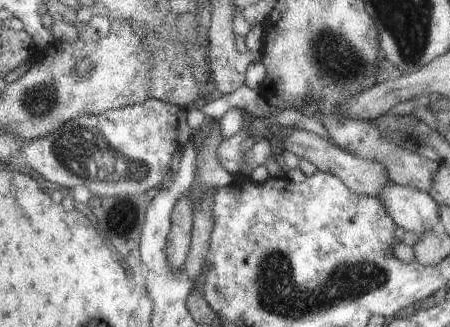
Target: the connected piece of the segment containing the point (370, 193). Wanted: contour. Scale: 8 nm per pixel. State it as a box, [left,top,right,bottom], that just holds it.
[282,128,389,197]

